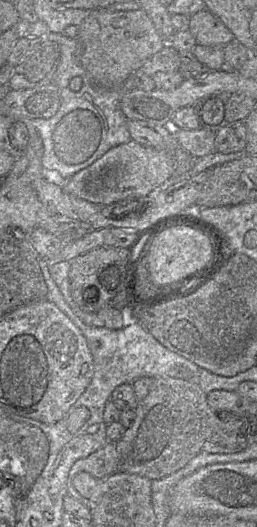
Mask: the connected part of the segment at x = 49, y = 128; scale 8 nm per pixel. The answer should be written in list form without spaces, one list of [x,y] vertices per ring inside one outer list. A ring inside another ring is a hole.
[[[47,33],[42,38],[55,41],[61,48],[61,62],[52,82],[60,92],[60,108],[51,118],[38,118],[33,125],[43,144],[42,166],[46,172],[56,171],[63,181],[88,167],[109,149],[131,140],[127,127],[128,119],[120,107],[122,96],[135,89],[132,73],[119,88],[107,89],[94,83],[80,63],[77,38],[69,38],[63,33]],[[80,77],[82,86],[75,92],[70,89],[71,79]]]

